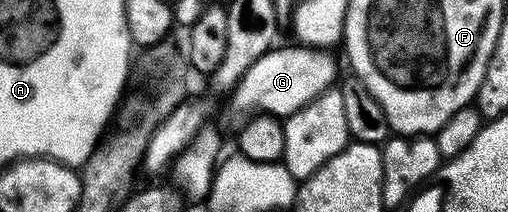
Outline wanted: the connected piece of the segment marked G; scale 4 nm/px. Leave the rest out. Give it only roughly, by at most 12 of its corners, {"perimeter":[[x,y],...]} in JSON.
{"perimeter":[[271,48],[227,98],[285,119],[337,82],[331,52]]}

